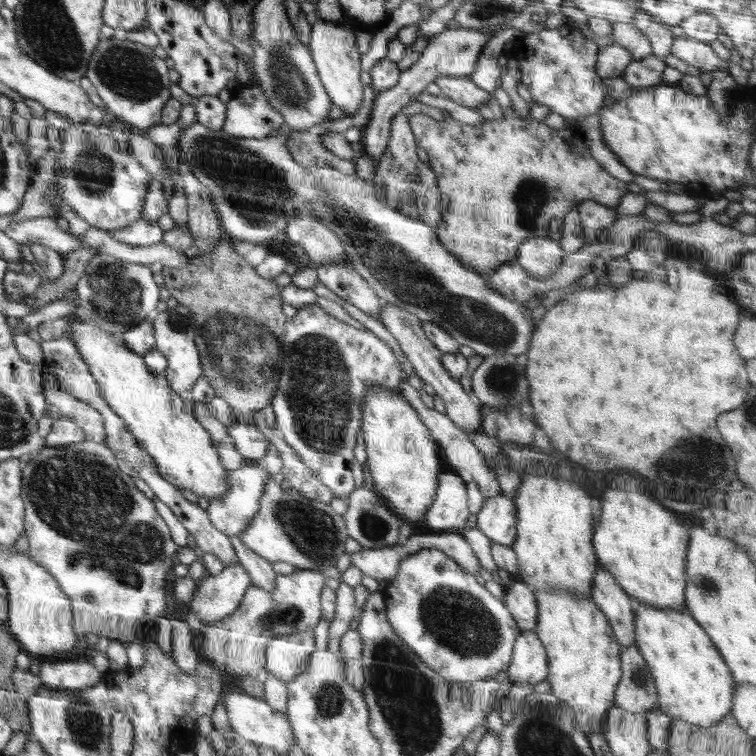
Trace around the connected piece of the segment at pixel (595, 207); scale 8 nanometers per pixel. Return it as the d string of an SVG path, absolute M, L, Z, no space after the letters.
M592 200L582 201L577 207L586 245L600 241L602 230L611 226L620 215L615 209Z

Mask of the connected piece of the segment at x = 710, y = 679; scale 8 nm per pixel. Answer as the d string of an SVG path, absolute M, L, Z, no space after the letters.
M635 602L635 645L646 661L657 692L657 708L674 719L691 725L712 726L730 714L736 682L720 651L688 610L659 609Z

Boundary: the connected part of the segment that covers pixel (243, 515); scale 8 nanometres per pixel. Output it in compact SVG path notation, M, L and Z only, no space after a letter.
M246 461L238 470L228 470L227 472L227 491L221 499L212 499L207 508L208 518L216 530L226 534L229 538L240 536L250 525L253 516L260 508L260 499L262 498L265 484L271 476L266 472L266 468L261 464Z

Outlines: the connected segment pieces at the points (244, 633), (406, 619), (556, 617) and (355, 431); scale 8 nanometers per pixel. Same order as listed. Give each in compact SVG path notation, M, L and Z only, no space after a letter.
M295 568L291 574L278 573L272 591L250 585L232 614L221 621L203 624L198 654L228 675L262 677L265 672L265 650L273 638L316 628L322 616L324 582L326 577L319 571Z
M424 549L409 557L399 564L397 575L387 582L384 589L384 602L386 603L386 618L397 636L418 656L424 665L428 666L434 673L440 675L445 681L451 684L461 684L463 682L485 681L494 678L500 671L510 666L511 654L516 637L522 632L516 624L514 617L510 614L503 601L495 598L484 585L476 581L475 575L464 570L455 560L452 560L447 554L438 549Z
M534 589L535 599L538 605L537 623L533 628L536 636L541 640L542 646L544 646L547 657L548 657L548 674L545 678L551 684L552 693L555 694L561 701L566 702L570 710L574 715L575 727L584 731L586 734L595 732L600 733L603 727L603 722L606 718L606 711L615 704L615 690L616 685L620 682L622 676L622 662L621 662L621 644L615 639L615 634L611 629L610 623L607 621L606 615L596 606L596 603L590 598L585 599L584 597L575 597L568 593L562 593L558 591L547 591L542 589Z
M316 302L306 305L302 308L298 308L296 314L291 316L285 322L284 338L282 341L283 352L283 365L281 366L281 374L279 375L278 389L276 389L276 395L272 397L270 406L274 409L276 414L276 430L278 430L286 441L298 454L298 458L302 460L303 464L308 466L308 469L318 475L318 478L333 492L334 496L340 496L346 498L355 488L354 477L352 477L352 470L350 466L354 462L354 449L356 443L360 441L360 431L362 426L362 406L364 406L364 398L366 398L366 391L370 388L382 388L382 390L398 390L403 380L407 380L407 375L402 371L400 362L396 359L392 348L378 336L374 335L372 331L368 329L359 329L355 326L350 326L335 316L328 314L325 310L322 310L321 306L318 306Z

